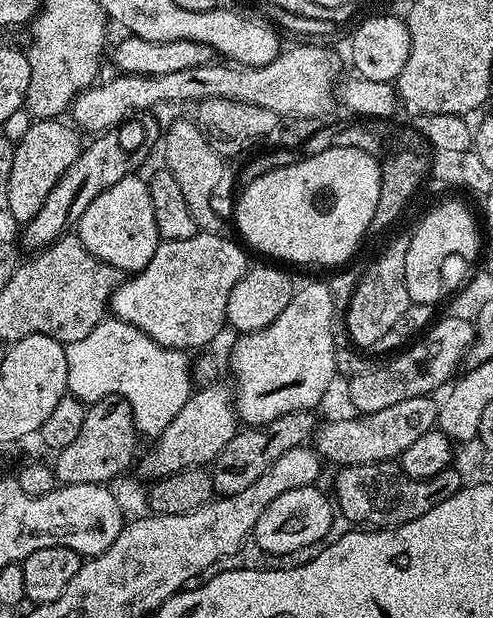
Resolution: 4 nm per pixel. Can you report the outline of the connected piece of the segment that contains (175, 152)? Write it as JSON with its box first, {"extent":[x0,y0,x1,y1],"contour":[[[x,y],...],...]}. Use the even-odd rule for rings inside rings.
{"extent":[164,119,224,233],"contour":[[[193,119],[178,120],[170,129],[165,129],[164,144],[166,140],[166,160],[164,167],[176,178],[184,198],[188,202],[188,210],[192,210],[192,218],[197,222],[199,229],[204,232],[221,233],[224,218],[212,210],[212,190],[223,183],[222,160],[223,153],[217,152],[206,133]]]}

